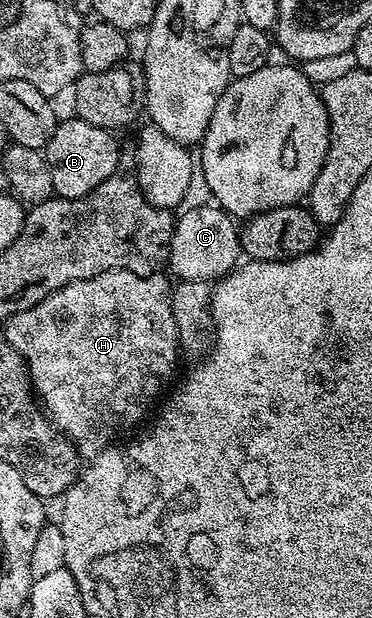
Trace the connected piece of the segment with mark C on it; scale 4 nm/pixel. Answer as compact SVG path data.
M209 204L194 205L191 209L183 208L177 214L168 269L178 281L214 283L237 269L243 260L242 238L235 218L226 210L219 209L217 204Z

